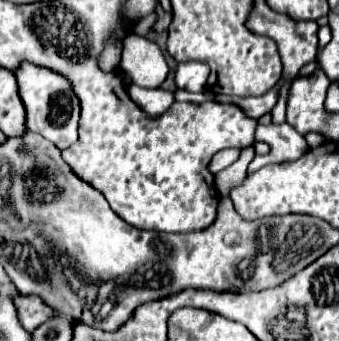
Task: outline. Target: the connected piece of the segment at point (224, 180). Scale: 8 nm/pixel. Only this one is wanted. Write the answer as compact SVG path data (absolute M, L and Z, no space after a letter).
M246 147L241 150L239 158L232 165L214 176L215 187L222 197L228 197L230 189L244 181L248 164L254 156L254 148Z

